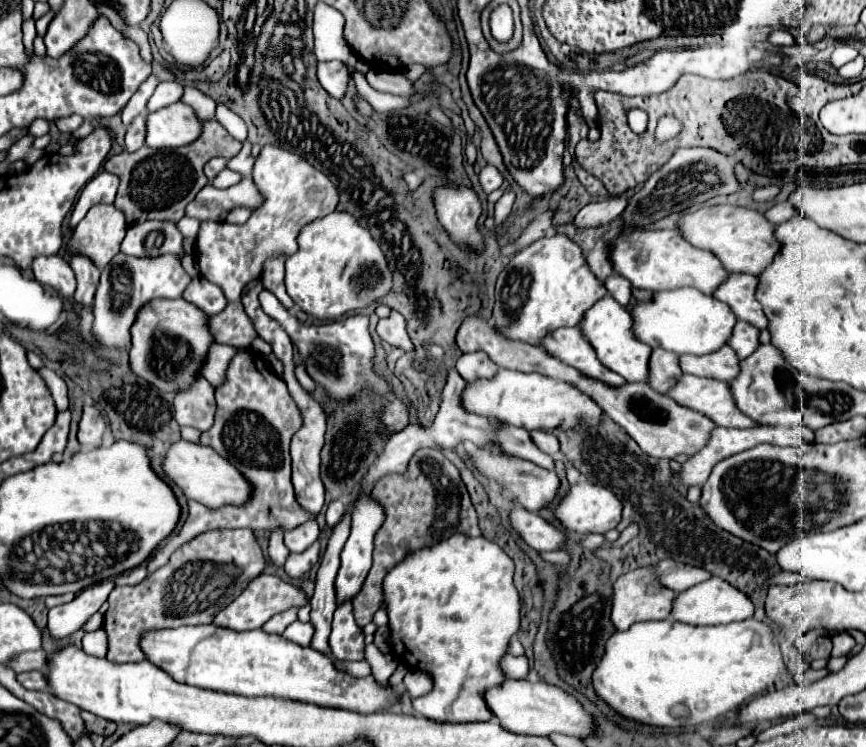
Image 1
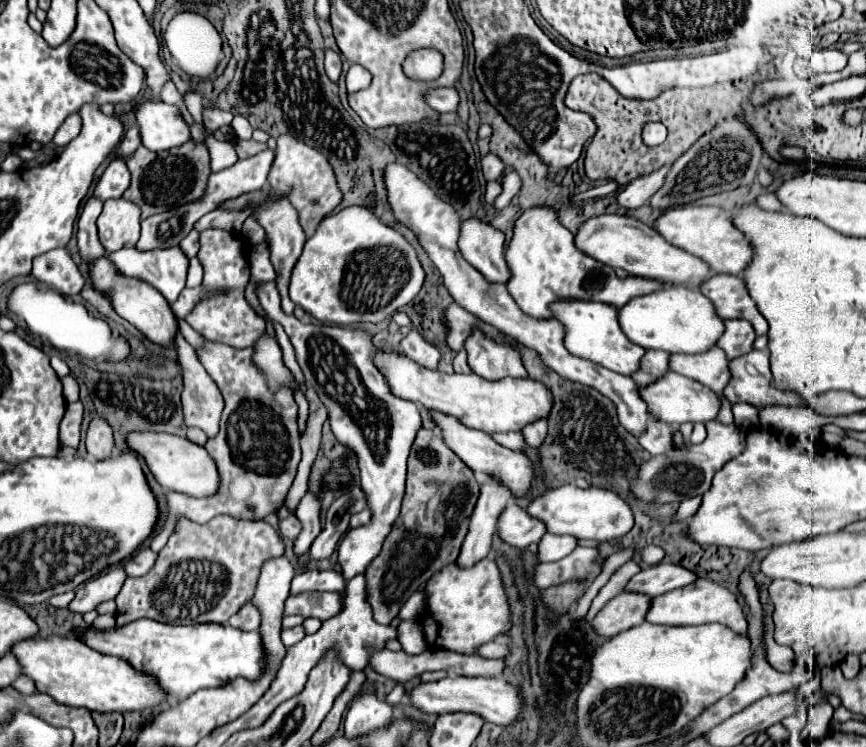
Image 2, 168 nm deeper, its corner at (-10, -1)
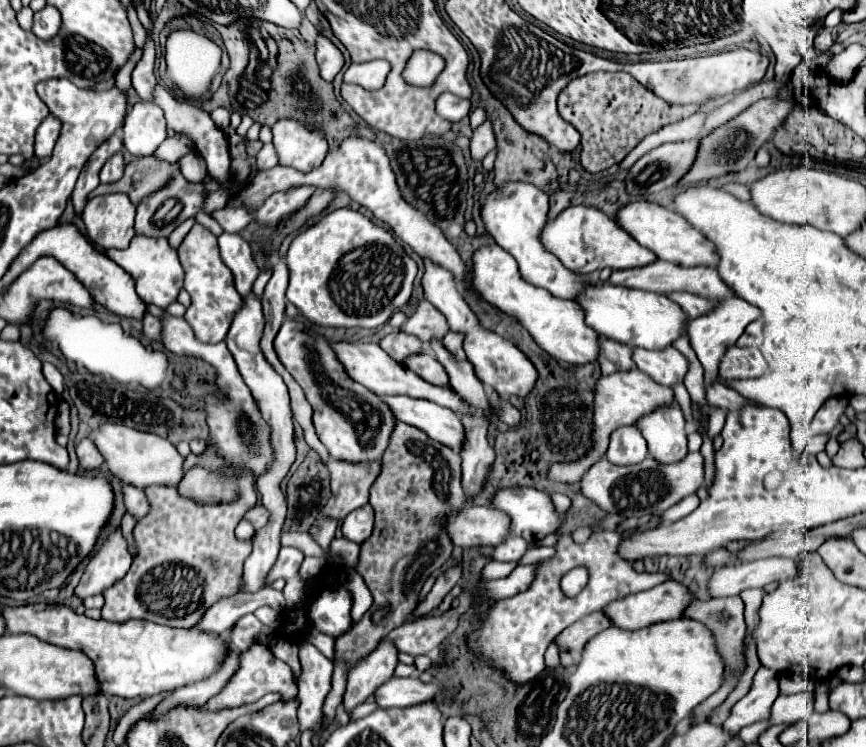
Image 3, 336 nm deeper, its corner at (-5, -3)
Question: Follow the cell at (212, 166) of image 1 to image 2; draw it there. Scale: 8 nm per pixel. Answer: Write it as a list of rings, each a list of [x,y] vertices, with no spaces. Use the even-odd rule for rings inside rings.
[[[207,136],[205,144],[207,144],[209,156],[211,156],[211,172],[219,172],[223,168],[229,168],[239,160],[231,140],[217,140],[215,136]]]

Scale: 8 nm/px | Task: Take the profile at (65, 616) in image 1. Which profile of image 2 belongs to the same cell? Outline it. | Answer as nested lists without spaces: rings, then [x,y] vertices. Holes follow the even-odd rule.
[[[115,564],[115,568],[107,568],[107,572],[93,576],[91,580],[87,580],[87,584],[81,584],[75,590],[75,598],[69,604],[69,610],[85,614],[85,612],[97,608],[99,602],[115,598],[121,590],[125,578],[127,578],[127,574],[123,570],[123,564]]]

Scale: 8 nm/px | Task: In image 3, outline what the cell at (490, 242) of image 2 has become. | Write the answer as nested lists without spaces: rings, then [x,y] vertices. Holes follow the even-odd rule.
[[[486,244],[480,246],[472,254],[472,268],[474,278],[472,286],[484,296],[484,300],[492,302],[494,306],[502,308],[504,312],[510,312],[518,316],[518,320],[524,324],[524,328],[532,334],[536,344],[546,350],[548,354],[566,360],[570,364],[594,364],[598,362],[598,356],[602,352],[600,348],[600,336],[594,328],[586,324],[586,312],[584,308],[574,300],[562,300],[546,292],[544,288],[536,288],[522,280],[516,260],[502,250],[498,244]]]

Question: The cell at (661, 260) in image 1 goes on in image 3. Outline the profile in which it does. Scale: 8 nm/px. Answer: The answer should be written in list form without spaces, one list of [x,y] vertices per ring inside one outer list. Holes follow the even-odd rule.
[[[570,206],[556,220],[548,222],[542,232],[542,242],[558,260],[578,274],[600,272],[602,268],[626,270],[640,268],[656,262],[656,254],[638,244],[616,220],[606,216],[602,210],[590,206]]]

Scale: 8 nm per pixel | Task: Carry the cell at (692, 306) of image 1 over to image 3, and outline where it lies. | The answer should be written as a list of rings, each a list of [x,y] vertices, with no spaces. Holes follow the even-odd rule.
[[[596,284],[590,286],[580,298],[578,304],[586,310],[586,322],[592,326],[598,334],[622,342],[632,348],[646,348],[646,350],[664,350],[666,346],[672,346],[684,332],[684,326],[688,324],[688,316],[674,300],[654,294],[654,292],[642,292],[632,290],[624,286],[612,286],[612,284]]]

